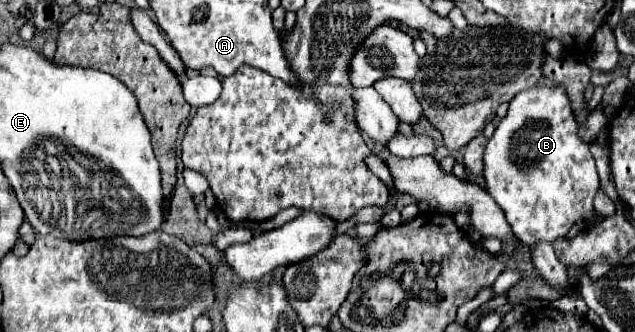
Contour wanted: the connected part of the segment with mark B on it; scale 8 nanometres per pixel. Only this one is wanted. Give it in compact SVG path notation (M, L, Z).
M536 85L532 89L520 91L512 101L508 115L500 121L494 131L494 137L488 141L484 151L484 179L486 189L498 207L504 211L506 221L510 223L514 235L526 243L538 243L542 239L556 241L564 237L570 227L580 219L592 219L594 207L592 199L600 187L596 165L588 145L578 137L576 117L566 95L564 87Z

